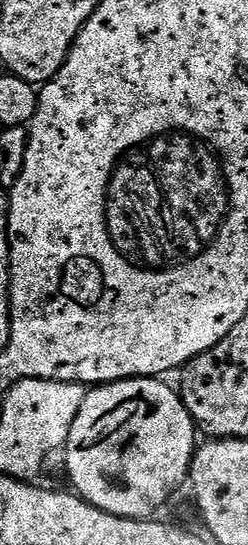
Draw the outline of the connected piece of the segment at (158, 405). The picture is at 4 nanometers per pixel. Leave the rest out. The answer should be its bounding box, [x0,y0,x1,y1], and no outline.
[67,377,197,519]

